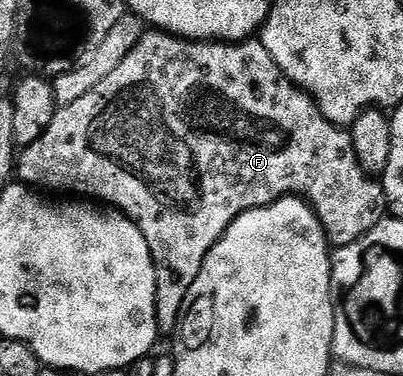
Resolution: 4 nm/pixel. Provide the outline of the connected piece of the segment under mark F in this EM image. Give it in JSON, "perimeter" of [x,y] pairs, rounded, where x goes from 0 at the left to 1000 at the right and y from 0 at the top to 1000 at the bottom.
{"perimeter":[[[365,82],[352,90],[347,114],[328,125],[318,157],[258,210],[218,253],[189,263],[189,274],[156,279],[144,303],[129,316],[119,348],[89,380],[62,388],[52,399],[40,431],[40,471],[52,489],[82,497],[94,508],[127,503],[134,519],[181,519],[194,529],[231,529],[263,551],[280,551],[310,572],[320,588],[337,593],[357,625],[357,636],[372,660],[372,676],[382,691],[387,721],[387,848],[392,872],[404,888],[429,888],[439,878],[454,830],[467,809],[462,787],[496,721],[506,710],[506,689],[526,657],[566,614],[571,596],[586,585],[598,566],[613,566],[618,556],[643,556],[658,545],[685,540],[700,524],[747,519],[779,556],[779,569],[794,582],[794,593],[809,617],[809,638],[821,654],[846,657],[871,652],[891,641],[933,593],[960,574],[960,540],[955,508],[948,503],[945,479],[931,476],[893,444],[883,423],[883,391],[873,391],[866,340],[846,332],[826,332],[816,316],[794,295],[782,274],[754,239],[727,226],[695,189],[685,157],[665,146],[665,125],[650,120],[648,106],[623,104],[588,114],[558,109],[467,109],[457,98],[434,98],[429,88],[400,82]]]}

